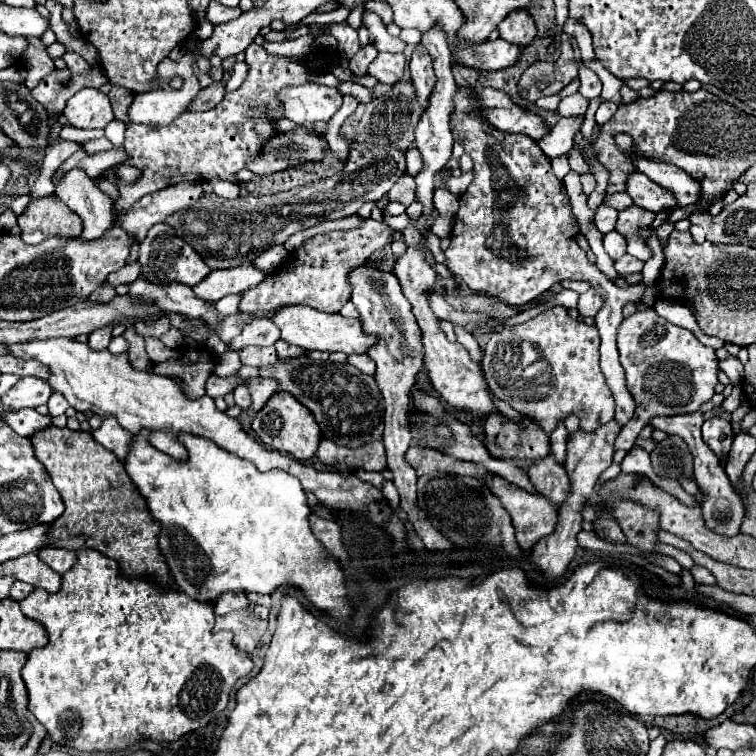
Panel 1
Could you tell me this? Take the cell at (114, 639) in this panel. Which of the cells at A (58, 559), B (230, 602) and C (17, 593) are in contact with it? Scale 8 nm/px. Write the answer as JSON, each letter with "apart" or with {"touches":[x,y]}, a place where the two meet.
{"A":{"touches":[73,566]},"B":{"touches":[213,609]},"C":{"touches":[28,595]}}

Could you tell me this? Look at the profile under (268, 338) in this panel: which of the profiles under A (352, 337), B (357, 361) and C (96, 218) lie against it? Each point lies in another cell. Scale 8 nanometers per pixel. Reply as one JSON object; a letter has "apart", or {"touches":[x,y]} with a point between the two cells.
{"A":{"touches":[277,328]},"B":"apart","C":"apart"}

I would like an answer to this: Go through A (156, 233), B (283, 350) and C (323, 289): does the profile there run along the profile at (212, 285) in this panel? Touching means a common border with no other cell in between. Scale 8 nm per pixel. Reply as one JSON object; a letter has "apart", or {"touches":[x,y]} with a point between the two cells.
{"A":{"touches":[202,279]},"B":"apart","C":{"touches":[255,287]}}

